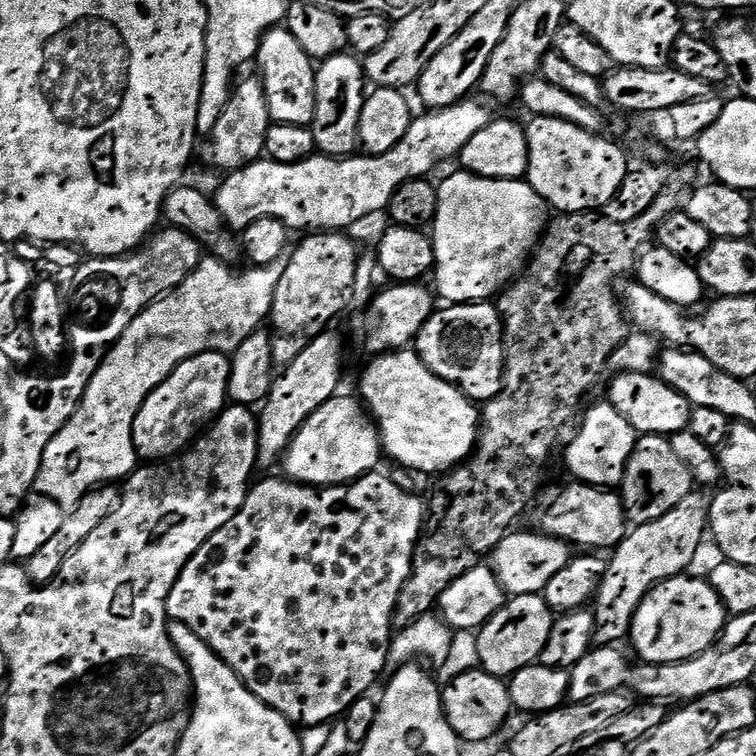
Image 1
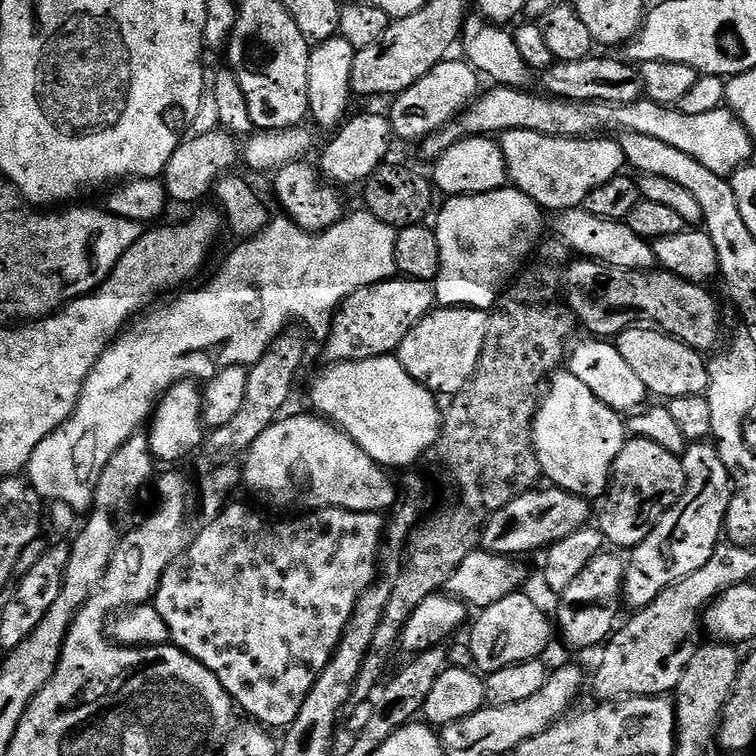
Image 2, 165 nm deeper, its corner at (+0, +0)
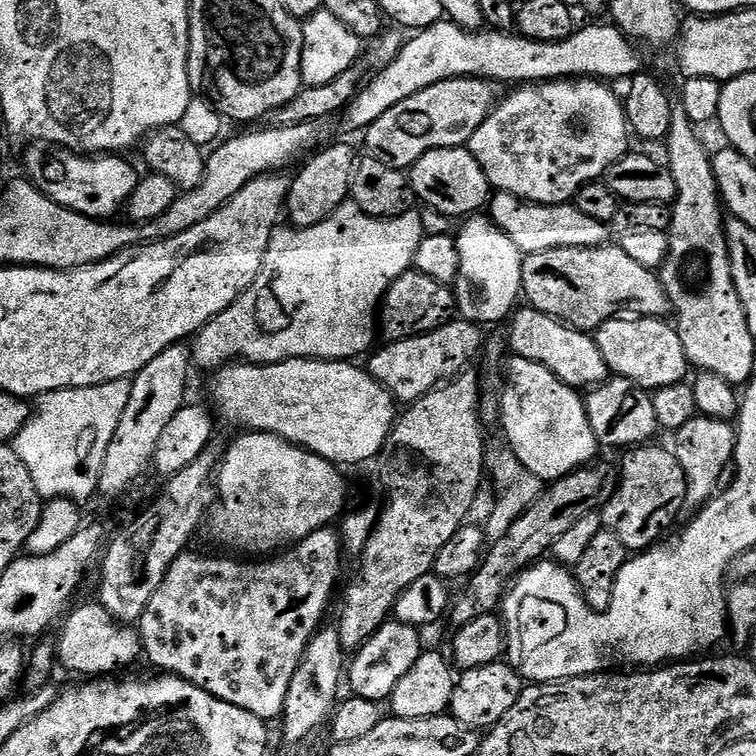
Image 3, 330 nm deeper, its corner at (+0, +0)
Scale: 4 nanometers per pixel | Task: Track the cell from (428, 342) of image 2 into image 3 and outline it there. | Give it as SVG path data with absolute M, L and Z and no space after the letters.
M453 318L432 332L424 332L414 338L385 343L366 364L367 371L379 384L383 384L397 401L411 406L433 388L461 375L476 355L481 355L486 344L481 325L471 324L463 318Z

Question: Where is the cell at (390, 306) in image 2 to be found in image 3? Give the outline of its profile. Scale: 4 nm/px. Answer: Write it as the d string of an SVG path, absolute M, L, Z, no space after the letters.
M415 270L403 272L388 287L388 292L378 308L378 324L384 331L384 340L395 342L420 336L424 332L432 332L440 328L457 315L455 291L449 285L434 282L434 278L426 278L426 274Z

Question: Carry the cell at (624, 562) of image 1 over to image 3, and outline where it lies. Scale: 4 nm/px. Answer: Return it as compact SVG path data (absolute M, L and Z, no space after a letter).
M699 414L674 433L674 440L677 444L674 451L688 483L686 504L689 509L703 508L721 491L725 483L724 471L727 470L728 464L730 468L736 454L736 434L737 429L729 421L715 420Z

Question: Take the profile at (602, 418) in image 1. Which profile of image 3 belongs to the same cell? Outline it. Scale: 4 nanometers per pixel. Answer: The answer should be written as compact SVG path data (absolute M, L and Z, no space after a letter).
M513 359L508 368L508 385L498 400L498 418L504 422L507 447L534 474L545 482L560 480L577 469L591 465L598 451L590 424L585 397L562 383L546 366L533 360Z

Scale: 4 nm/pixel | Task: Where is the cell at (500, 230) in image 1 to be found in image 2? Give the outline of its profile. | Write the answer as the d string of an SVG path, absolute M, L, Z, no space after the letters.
M514 186L477 196L454 196L443 202L444 209L434 223L440 251L440 272L434 281L436 303L445 308L491 310L509 281L537 251L545 213Z

